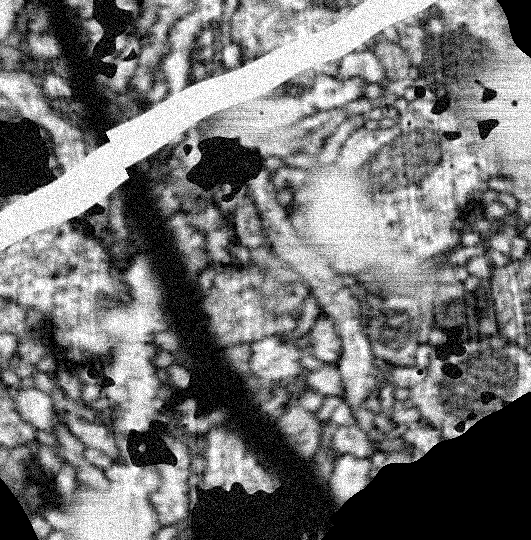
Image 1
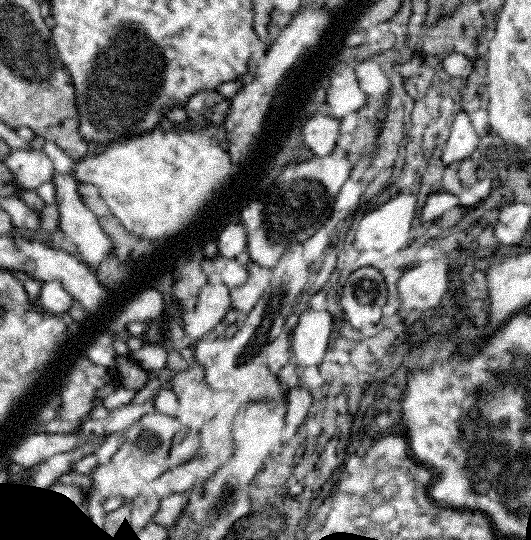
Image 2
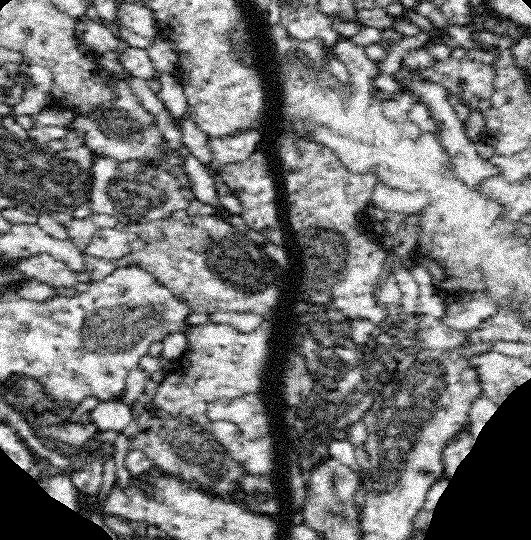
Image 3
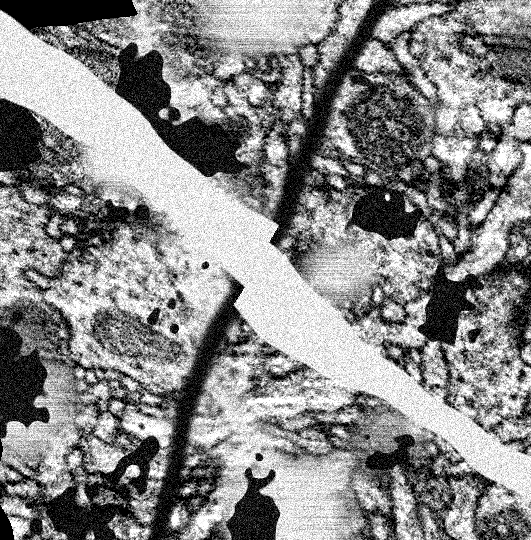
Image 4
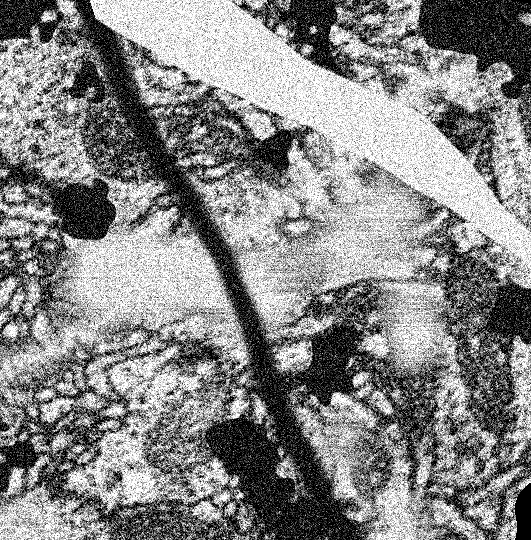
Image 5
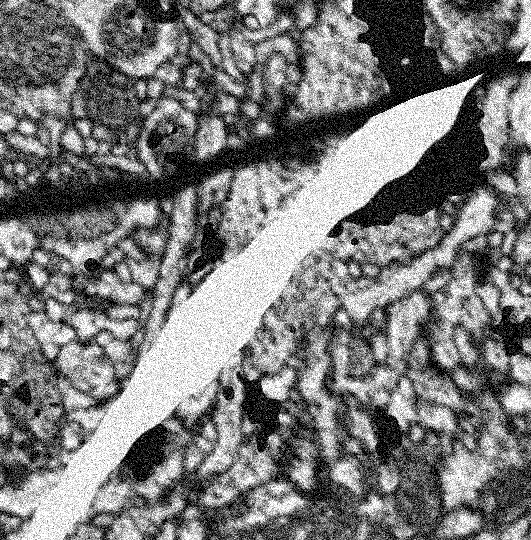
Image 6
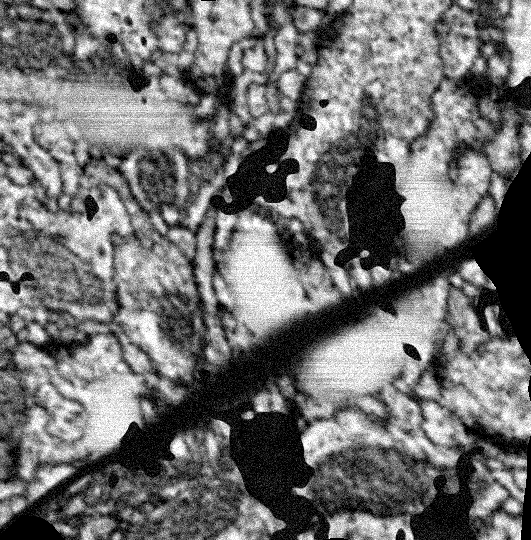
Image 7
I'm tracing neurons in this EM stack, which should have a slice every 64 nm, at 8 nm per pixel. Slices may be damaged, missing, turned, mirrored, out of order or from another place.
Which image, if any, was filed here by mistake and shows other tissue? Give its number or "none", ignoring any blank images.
2

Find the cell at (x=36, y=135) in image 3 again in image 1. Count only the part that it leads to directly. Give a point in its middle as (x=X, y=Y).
(x=402, y=377)

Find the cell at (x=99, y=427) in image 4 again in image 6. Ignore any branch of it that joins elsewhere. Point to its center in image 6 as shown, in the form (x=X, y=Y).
(x=52, y=336)

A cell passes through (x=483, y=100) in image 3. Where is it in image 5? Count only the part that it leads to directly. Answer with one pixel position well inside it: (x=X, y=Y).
(x=342, y=14)

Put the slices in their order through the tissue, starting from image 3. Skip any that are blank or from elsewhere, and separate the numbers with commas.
3, 7, 5, 6, 1, 4

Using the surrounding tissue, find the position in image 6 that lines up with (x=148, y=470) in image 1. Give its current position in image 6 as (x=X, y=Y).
(x=508, y=144)

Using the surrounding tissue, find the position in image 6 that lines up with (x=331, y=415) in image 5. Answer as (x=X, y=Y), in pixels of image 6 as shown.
(x=174, y=420)

